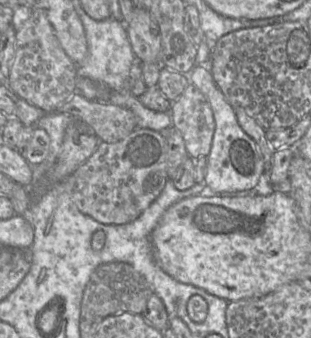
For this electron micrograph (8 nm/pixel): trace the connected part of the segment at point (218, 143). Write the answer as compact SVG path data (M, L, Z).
M209 64L195 65L189 73L189 79L207 98L215 121L215 131L211 149L207 155L204 178L208 191L216 194L254 192L253 189L263 180L265 173L263 157L257 144L239 125L235 109L215 83Z

